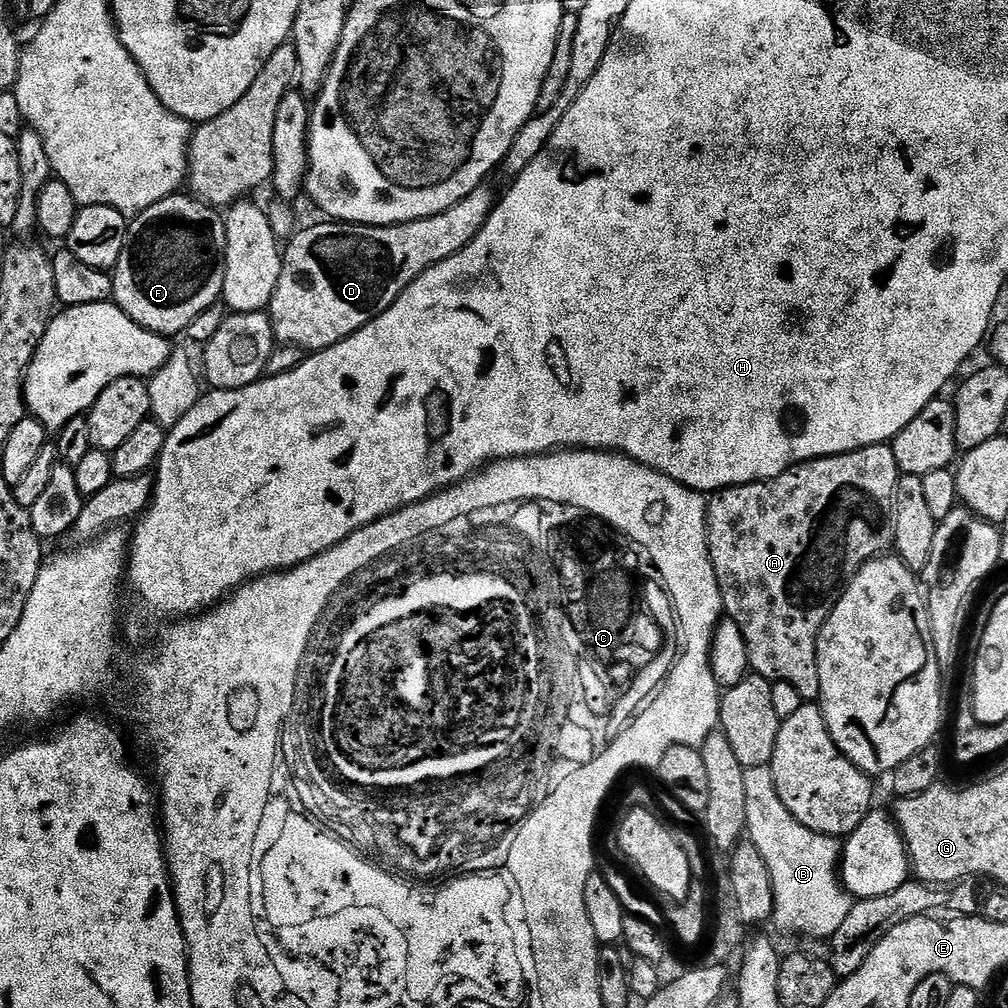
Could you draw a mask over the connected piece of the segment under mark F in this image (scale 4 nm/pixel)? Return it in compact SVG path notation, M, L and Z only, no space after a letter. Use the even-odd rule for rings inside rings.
M191 194L154 202L131 217L126 246L111 273L112 300L138 326L175 338L224 294L224 216Z

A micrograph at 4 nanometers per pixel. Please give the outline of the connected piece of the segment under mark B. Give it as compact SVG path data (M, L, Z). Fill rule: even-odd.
M754 766L753 768L744 769L744 777L746 778L746 822L748 823L746 829L747 839L754 842L754 846L758 846L758 854L762 854L762 858L766 862L766 866L770 870L770 878L774 886L774 902L776 908L772 911L772 920L784 932L789 932L792 936L809 936L812 940L824 940L824 942L831 941L832 936L838 930L838 926L842 926L842 921L845 920L846 914L850 914L854 900L849 895L847 889L841 883L841 877L838 875L838 869L841 861L842 844L837 837L823 836L814 830L810 830L806 826L802 826L788 810L786 806L782 806L782 800L778 798L778 792L774 790L774 774L769 766Z

